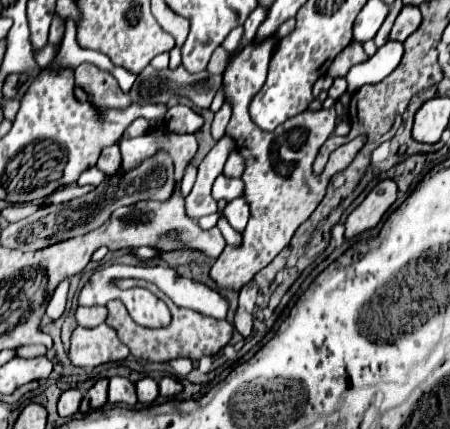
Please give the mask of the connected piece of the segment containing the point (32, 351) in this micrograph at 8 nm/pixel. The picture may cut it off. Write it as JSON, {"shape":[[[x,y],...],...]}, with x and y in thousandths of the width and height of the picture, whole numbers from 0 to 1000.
{"shape":[[[60,804],[60,809],[42,809],[38,814],[38,828],[42,832],[82,832],[82,828],[100,828],[104,823],[104,809],[100,804]]]}

